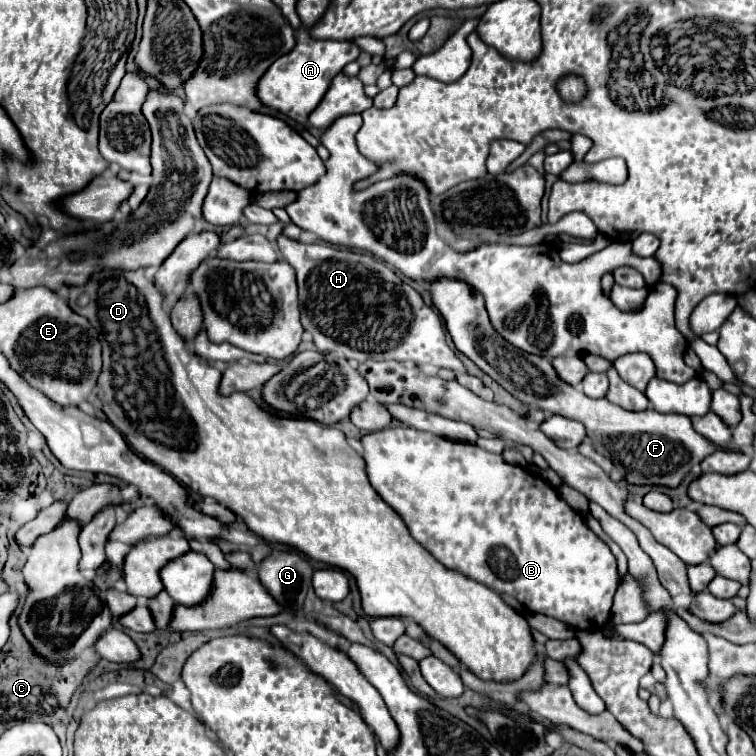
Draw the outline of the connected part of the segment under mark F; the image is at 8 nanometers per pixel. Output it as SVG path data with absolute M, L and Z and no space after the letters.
M438 277L428 285L432 305L442 313L448 333L458 351L472 359L484 373L500 383L508 393L528 405L536 405L542 411L558 413L568 419L576 419L586 427L586 441L596 445L602 455L614 455L626 469L628 483L636 485L666 485L678 487L680 481L698 465L716 445L700 437L688 417L678 413L660 413L656 409L626 411L612 405L606 399L590 399L580 389L566 385L556 377L550 361L516 349L504 337L500 337L486 313L482 293L472 289L468 283L452 277Z

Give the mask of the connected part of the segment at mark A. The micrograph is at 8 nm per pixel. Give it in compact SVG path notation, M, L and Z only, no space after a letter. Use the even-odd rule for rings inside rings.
M308 29L296 31L296 45L290 53L282 55L264 73L258 83L258 97L266 107L282 111L298 123L306 123L308 115L322 101L334 75L338 75L350 61L358 59L360 47L354 41L320 41L312 39Z

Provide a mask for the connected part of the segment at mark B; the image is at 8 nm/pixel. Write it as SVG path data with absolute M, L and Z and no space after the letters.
M398 427L398 429L382 429L382 431L374 431L368 433L360 439L364 451L362 457L366 461L366 471L370 473L368 479L372 483L372 487L378 491L378 495L404 519L404 523L408 525L412 537L422 543L438 561L442 561L446 567L452 567L456 571L462 571L464 575L468 575L474 581L484 583L486 587L494 589L496 593L508 593L514 599L518 599L524 607L528 607L534 613L542 613L548 617L556 617L560 621L564 621L566 625L574 627L574 629L602 629L610 623L610 609L612 609L612 597L616 593L616 587L620 583L620 575L616 569L616 557L610 553L610 549L588 529L588 525L584 523L582 515L578 511L574 511L564 499L558 497L556 489L552 489L540 475L506 463L502 455L490 453L480 449L478 445L472 443L460 443L460 441L450 441L444 437L438 437L434 433L426 433L426 431L418 431L412 427Z

